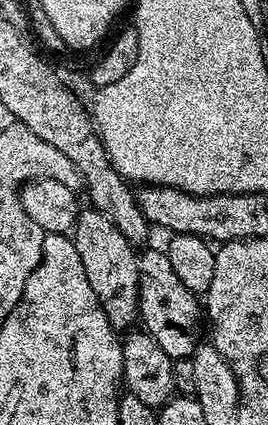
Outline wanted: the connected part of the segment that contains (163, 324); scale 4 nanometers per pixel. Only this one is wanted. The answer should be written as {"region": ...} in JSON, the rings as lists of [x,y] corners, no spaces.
{"region":[[[163,250],[140,251],[138,255],[138,269],[140,270],[140,318],[143,330],[148,332],[158,345],[162,345],[162,353],[169,355],[173,361],[178,359],[191,359],[201,346],[200,319],[202,323],[202,303],[193,291],[182,285],[181,279],[174,273],[170,265],[170,257]]]}

